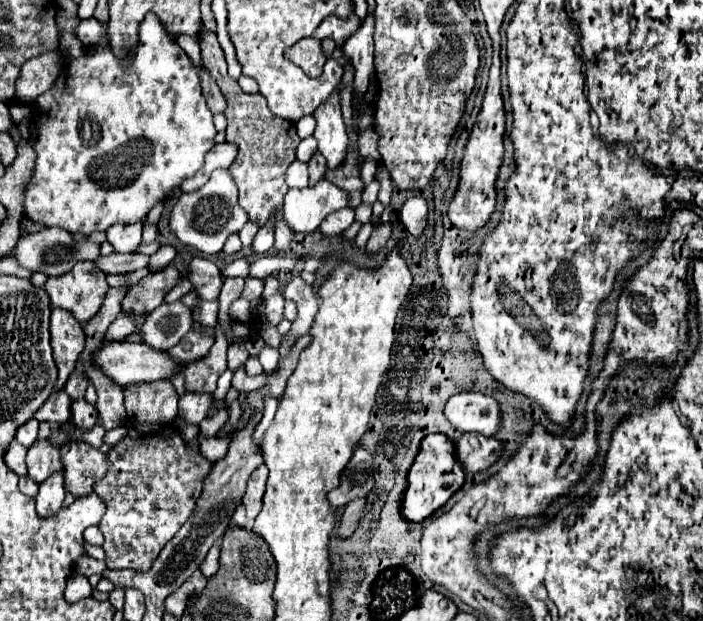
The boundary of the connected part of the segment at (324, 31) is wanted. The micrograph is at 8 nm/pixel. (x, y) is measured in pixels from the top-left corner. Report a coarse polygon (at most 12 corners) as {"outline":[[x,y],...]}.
{"outline":[[330,14],[318,26],[316,40],[332,38],[342,48],[358,30],[354,14],[340,18]]}

